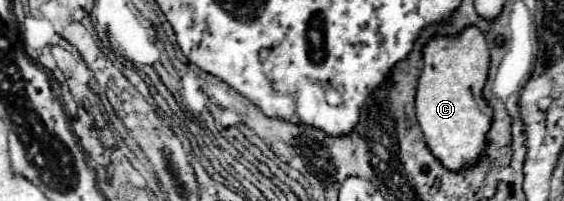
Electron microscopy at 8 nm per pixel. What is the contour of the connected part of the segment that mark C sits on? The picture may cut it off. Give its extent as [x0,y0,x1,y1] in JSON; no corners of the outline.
[416,26,492,170]

